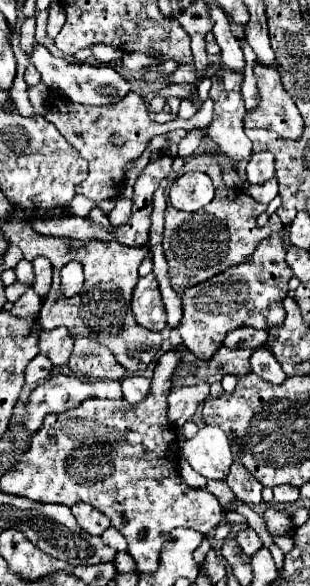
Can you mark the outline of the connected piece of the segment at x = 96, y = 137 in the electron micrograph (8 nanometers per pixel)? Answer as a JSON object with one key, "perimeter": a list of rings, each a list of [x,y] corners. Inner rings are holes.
{"perimeter":[[[137,93],[125,95],[121,103],[115,103],[113,107],[87,107],[67,101],[61,95],[49,97],[49,111],[45,113],[45,119],[49,119],[59,133],[81,153],[81,157],[89,163],[89,175],[83,183],[77,185],[77,195],[83,195],[87,199],[93,199],[101,203],[103,199],[115,199],[123,191],[123,165],[131,159],[137,159],[145,151],[145,143],[155,137],[157,133],[168,133],[176,129],[184,129],[187,132],[194,128],[207,128],[213,118],[214,102],[208,98],[191,119],[176,118],[166,124],[155,123],[149,117],[147,105],[143,97]],[[113,137],[121,137],[123,145],[115,145]]]}

